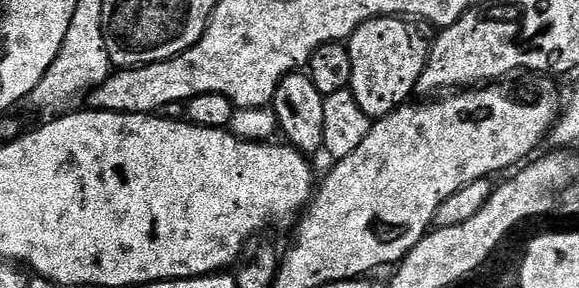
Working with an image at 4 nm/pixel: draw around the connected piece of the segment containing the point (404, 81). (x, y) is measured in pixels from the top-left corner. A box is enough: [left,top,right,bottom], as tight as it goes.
[346,17,429,117]

